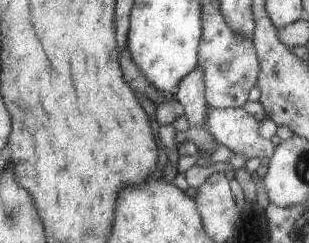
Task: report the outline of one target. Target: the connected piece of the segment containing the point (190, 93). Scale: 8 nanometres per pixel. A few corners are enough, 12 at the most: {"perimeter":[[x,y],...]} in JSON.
{"perimeter":[[205,68],[180,81],[175,98],[190,127],[208,118]]}

